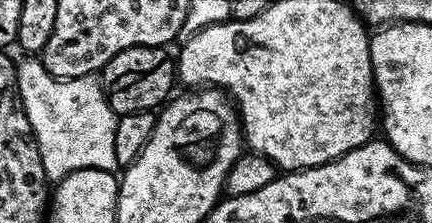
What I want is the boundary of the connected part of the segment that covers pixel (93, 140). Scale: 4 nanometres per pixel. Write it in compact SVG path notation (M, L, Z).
M23 58L19 60L19 97L23 103L25 114L29 118L29 126L35 141L39 143L39 153L43 159L43 169L48 181L64 180L69 174L86 168L96 168L106 172L115 172L115 111L107 104L107 96L103 93L102 83L94 75L78 76L72 80L58 80L51 76L43 65L42 59Z

